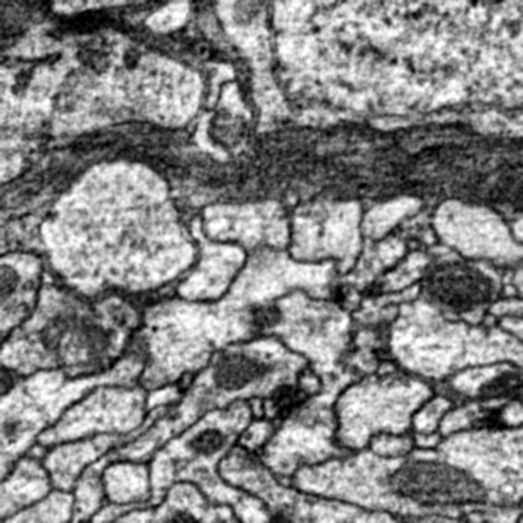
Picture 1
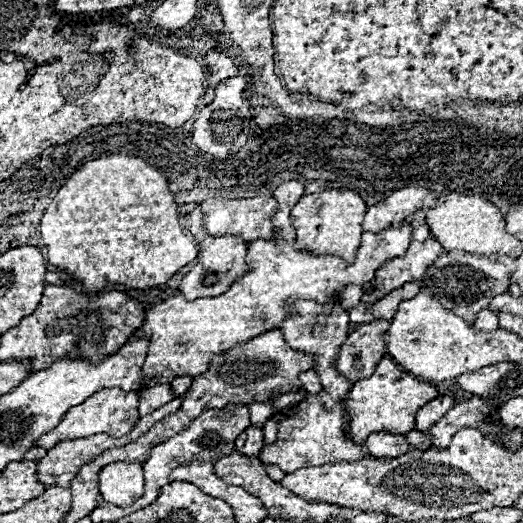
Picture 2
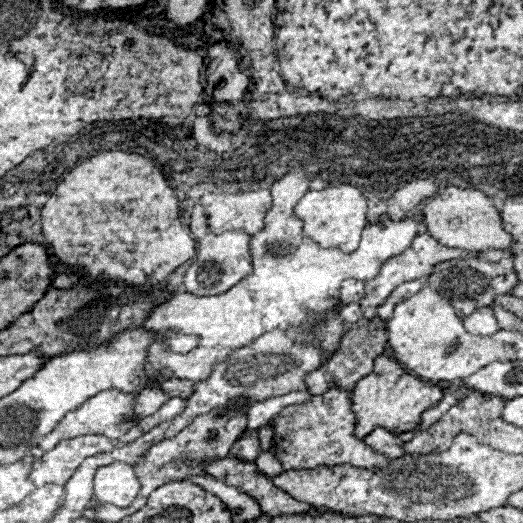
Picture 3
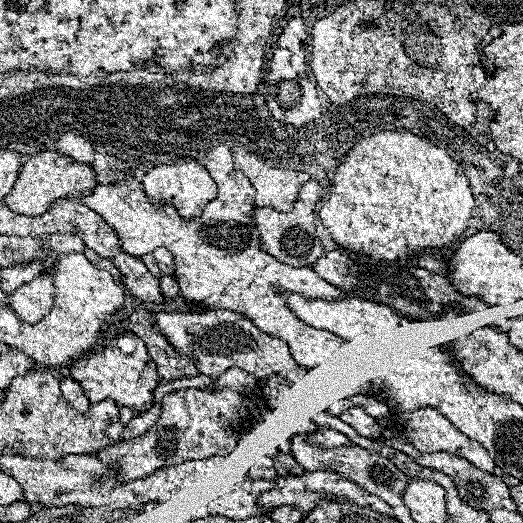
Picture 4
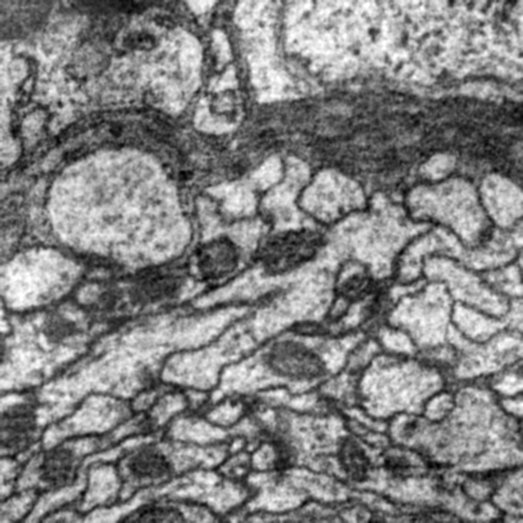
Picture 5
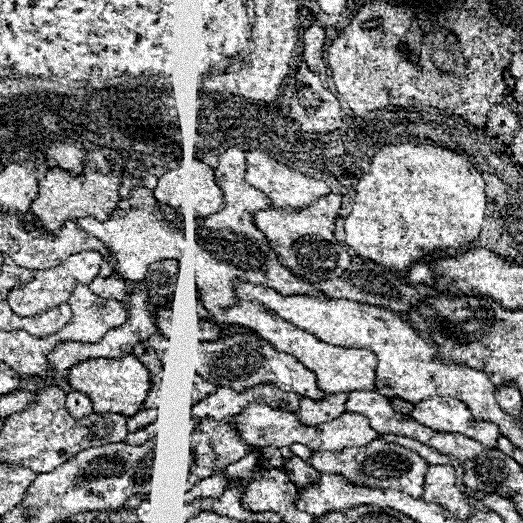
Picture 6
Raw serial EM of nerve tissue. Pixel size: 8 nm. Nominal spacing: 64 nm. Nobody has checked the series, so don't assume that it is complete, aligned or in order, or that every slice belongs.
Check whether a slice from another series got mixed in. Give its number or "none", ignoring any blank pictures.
none

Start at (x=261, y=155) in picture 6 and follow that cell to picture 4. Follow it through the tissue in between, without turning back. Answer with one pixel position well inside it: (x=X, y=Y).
(x=277, y=188)

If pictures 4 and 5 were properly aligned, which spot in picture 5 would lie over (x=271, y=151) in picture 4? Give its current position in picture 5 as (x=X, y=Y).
(x=243, y=166)

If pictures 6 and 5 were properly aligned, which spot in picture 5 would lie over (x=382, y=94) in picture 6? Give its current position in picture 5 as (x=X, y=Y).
(x=153, y=94)

